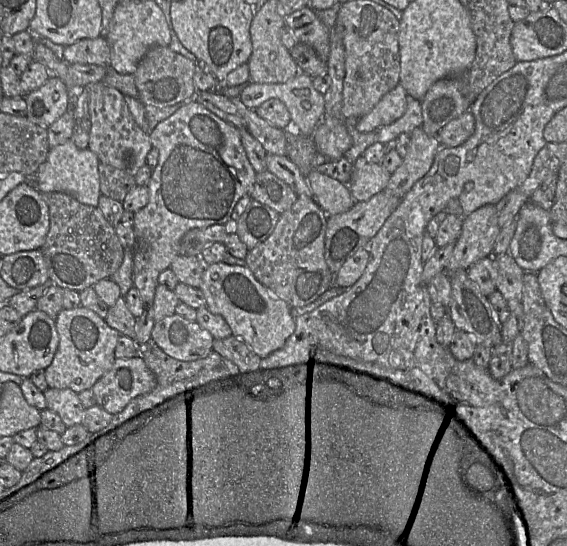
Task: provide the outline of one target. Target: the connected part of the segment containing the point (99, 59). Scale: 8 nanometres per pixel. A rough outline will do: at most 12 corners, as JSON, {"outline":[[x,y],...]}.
{"outline":[[106,37],[64,47],[68,64],[110,66]]}

